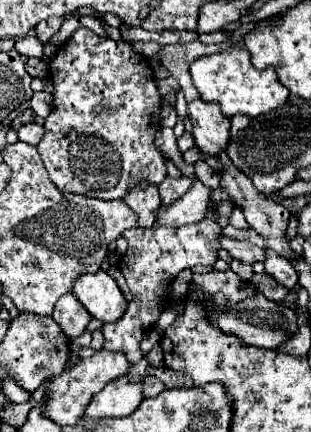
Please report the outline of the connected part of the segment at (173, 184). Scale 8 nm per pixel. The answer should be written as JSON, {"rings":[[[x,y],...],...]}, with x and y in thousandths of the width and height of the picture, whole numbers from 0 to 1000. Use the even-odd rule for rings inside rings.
{"rings":[[[592,403],[579,412],[534,407],[534,417],[508,431],[514,454],[521,454],[521,468],[527,472],[547,472],[547,468],[572,463],[624,421],[630,421],[630,407],[592,407]]]}

